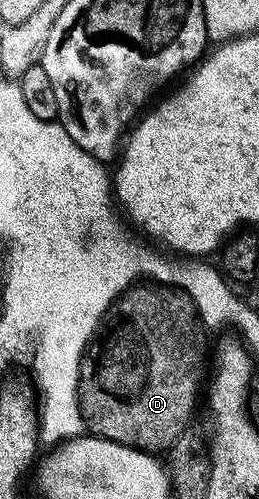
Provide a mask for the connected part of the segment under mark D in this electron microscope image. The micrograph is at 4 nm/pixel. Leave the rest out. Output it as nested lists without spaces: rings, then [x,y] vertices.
[[[144,284],[133,285],[113,302],[107,314],[104,315],[99,330],[96,331],[92,341],[89,342],[84,357],[80,359],[80,413],[84,416],[85,427],[95,437],[105,438],[135,450],[145,450],[148,454],[159,455],[161,452],[167,452],[175,441],[182,436],[183,430],[194,422],[192,413],[196,410],[196,397],[200,394],[200,381],[204,378],[204,357],[208,354],[208,342],[204,339],[204,334],[206,335],[204,322],[200,319],[200,313],[194,304],[194,300],[190,300],[188,294],[175,288],[159,290],[156,286],[140,285]]]

